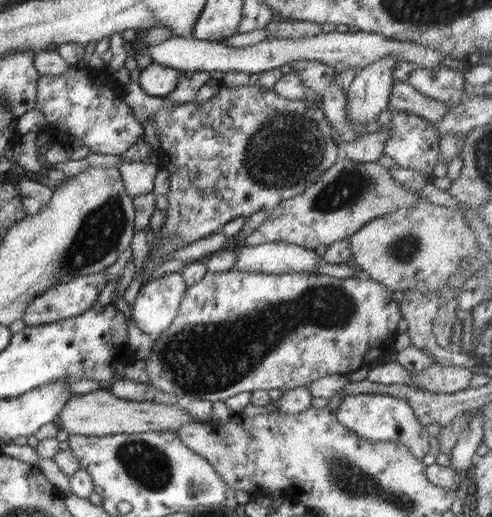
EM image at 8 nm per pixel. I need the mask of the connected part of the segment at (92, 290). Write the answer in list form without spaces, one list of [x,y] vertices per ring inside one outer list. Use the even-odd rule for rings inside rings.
[[[102,270],[93,274],[78,276],[63,284],[56,284],[46,290],[46,293],[40,294],[37,298],[28,302],[21,320],[27,326],[42,326],[75,318],[87,312],[88,309],[96,304],[98,296],[109,281],[110,278],[108,278],[106,270]]]

